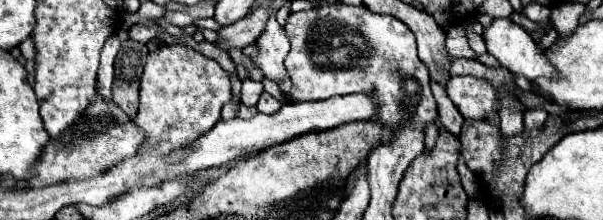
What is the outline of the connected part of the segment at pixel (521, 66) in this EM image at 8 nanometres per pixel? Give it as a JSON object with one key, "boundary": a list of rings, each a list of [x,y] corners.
{"boundary":[[[509,18],[493,20],[493,24],[483,32],[483,38],[485,38],[489,54],[493,54],[499,60],[499,64],[503,68],[507,68],[509,72],[513,72],[517,76],[525,76],[529,82],[535,82],[539,76],[545,76],[545,78],[557,78],[559,76],[555,66],[549,62],[545,50],[541,50],[535,44],[535,40],[525,32],[525,28],[511,22]]]}

